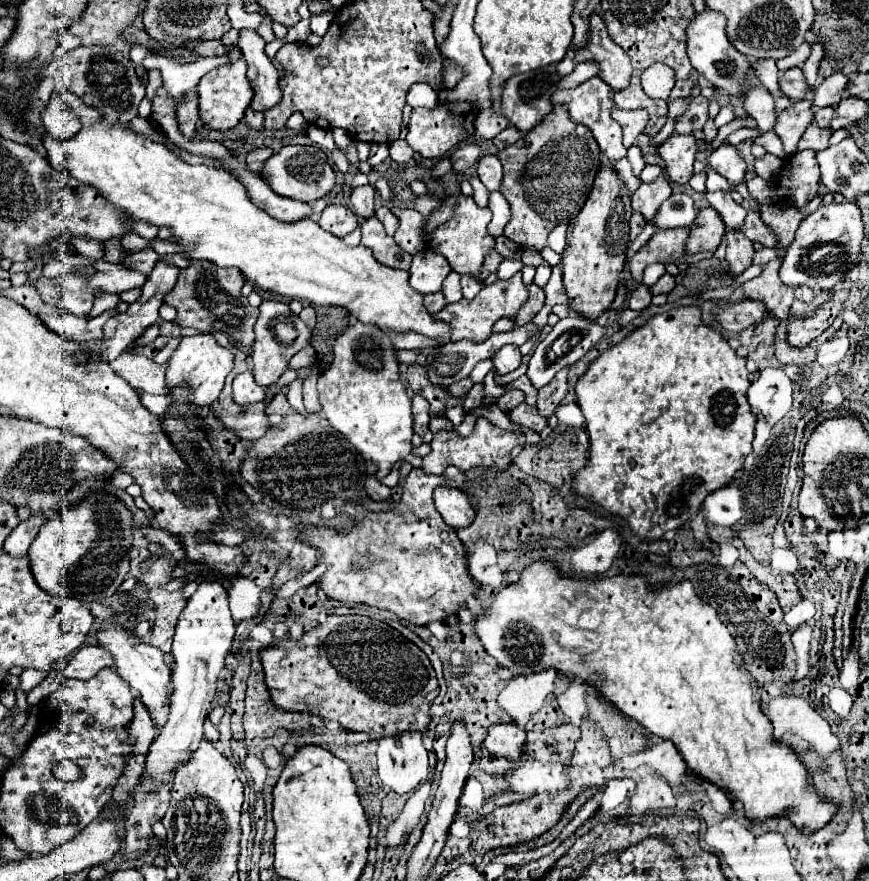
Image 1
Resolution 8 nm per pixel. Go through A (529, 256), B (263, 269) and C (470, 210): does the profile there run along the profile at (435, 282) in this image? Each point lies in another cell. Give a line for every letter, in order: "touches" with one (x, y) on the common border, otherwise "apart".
A: apart
B: touches (411, 286)
C: touches (440, 254)

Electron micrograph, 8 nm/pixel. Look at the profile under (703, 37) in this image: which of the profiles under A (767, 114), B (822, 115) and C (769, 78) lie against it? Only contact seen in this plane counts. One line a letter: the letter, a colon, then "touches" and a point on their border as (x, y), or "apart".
A: touches (743, 91)
B: apart
C: touches (750, 66)

